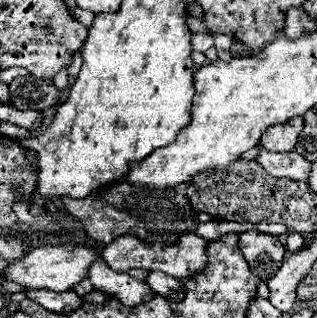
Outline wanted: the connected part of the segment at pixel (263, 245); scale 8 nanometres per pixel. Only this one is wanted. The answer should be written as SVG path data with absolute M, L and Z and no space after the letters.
M255 229L239 233L239 249L253 275L265 281L277 273L285 257L285 245L275 235L259 233Z

